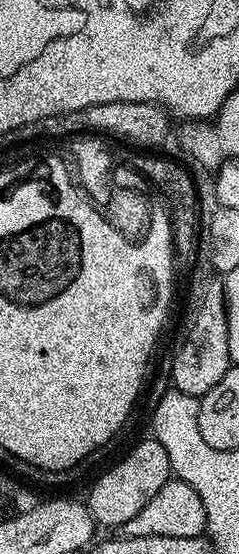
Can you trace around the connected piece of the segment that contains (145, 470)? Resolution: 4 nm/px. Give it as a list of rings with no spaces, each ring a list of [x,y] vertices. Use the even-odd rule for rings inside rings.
[[[141,441],[122,461],[117,461],[89,489],[89,513],[98,526],[120,527],[139,514],[171,478],[167,451],[158,441]]]

